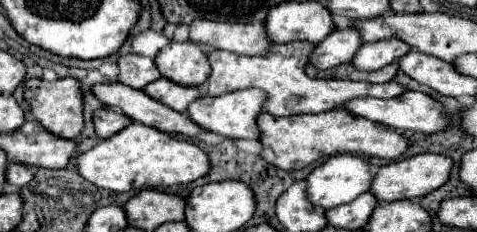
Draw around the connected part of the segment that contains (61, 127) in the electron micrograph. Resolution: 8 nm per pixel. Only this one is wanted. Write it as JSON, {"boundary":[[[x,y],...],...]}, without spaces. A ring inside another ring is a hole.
{"boundary":[[[72,77],[56,79],[52,83],[46,83],[42,79],[26,79],[24,81],[24,101],[28,103],[28,109],[32,109],[32,115],[42,127],[62,139],[76,139],[84,127],[82,119],[82,95],[80,95],[80,83]]]}

